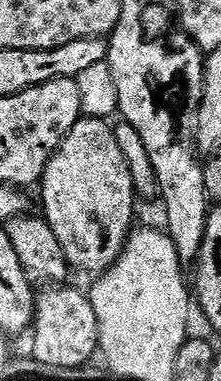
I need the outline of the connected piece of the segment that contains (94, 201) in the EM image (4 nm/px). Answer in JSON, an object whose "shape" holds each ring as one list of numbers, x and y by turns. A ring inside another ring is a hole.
{"shape":[[82,116,76,122,76,126,72,126,72,130,68,130,68,134,64,138,64,142,60,142,60,146,56,150,56,154,50,157,48,166,44,170,40,181,40,189,42,188,42,208,44,218,52,226,52,230,56,234,56,238,60,238,60,246,66,255,66,261,70,263,71,269,82,272,94,272,93,274,101,274,107,272,111,266,118,260,118,255,122,253,122,248,126,244,126,239,130,237,134,220,134,200,136,201,136,193,134,190,134,179,132,178,132,170,128,166,128,162,124,158,124,153,120,150,120,142,116,142,116,134,114,128,105,120,97,120,91,116]]}

